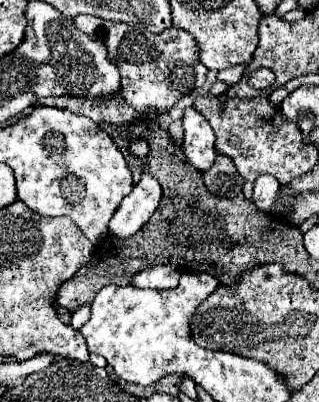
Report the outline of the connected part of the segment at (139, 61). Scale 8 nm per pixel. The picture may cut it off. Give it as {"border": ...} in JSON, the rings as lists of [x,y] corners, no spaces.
{"border":[[[76,16],[74,26],[104,42],[108,58],[116,62],[122,76],[120,96],[138,112],[154,112],[156,116],[166,114],[182,96],[200,88],[206,80],[206,66],[200,64],[196,40],[178,28],[168,28],[160,34],[140,30],[122,22],[108,22],[96,16]]]}

